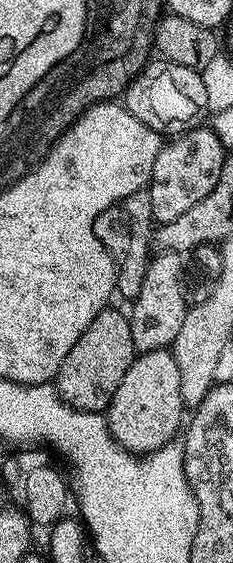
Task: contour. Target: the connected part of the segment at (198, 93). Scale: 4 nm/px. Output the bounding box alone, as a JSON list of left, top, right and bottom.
[123,57,207,132]

